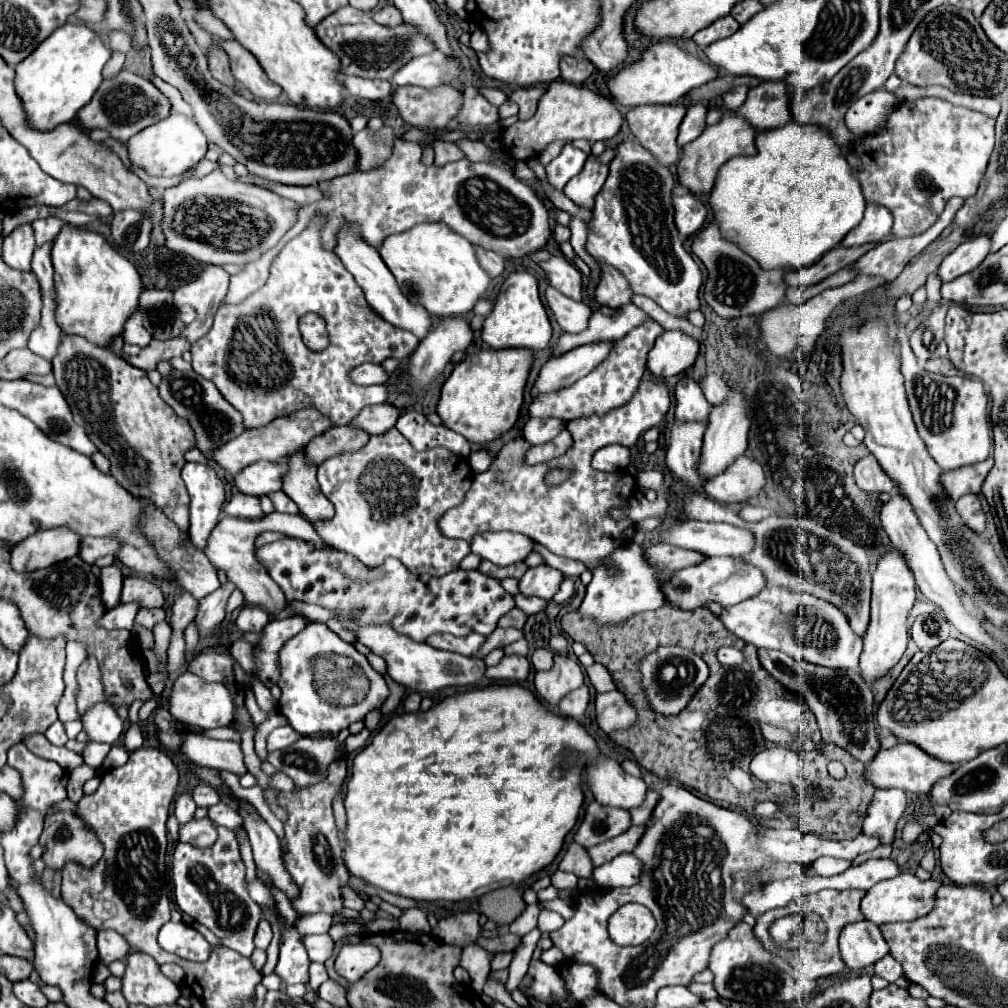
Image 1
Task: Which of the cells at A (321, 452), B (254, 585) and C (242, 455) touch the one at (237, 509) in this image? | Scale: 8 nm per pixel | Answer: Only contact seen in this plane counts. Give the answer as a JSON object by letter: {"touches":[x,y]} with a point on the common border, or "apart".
{"A":"apart","B":{"touches":[242,517]},"C":"apart"}

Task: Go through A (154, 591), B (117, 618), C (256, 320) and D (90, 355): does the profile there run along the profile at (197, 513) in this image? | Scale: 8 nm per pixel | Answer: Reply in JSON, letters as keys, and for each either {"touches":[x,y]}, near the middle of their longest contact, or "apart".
{"A":"apart","B":"apart","C":"apart","D":{"touches":[188,497]}}

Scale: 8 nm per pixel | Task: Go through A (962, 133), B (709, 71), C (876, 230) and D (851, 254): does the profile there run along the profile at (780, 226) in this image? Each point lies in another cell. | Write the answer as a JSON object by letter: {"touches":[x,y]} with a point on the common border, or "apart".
{"A":{"touches":[860,185]},"B":"apart","C":{"touches":[857,223]},"D":{"touches":[814,262]}}

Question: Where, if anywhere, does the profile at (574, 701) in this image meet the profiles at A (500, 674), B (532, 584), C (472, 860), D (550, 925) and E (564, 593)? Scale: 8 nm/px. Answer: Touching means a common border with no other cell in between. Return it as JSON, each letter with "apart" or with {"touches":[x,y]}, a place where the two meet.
{"A":"apart","B":"apart","C":{"touches":[566,716]},"D":"apart","E":"apart"}

